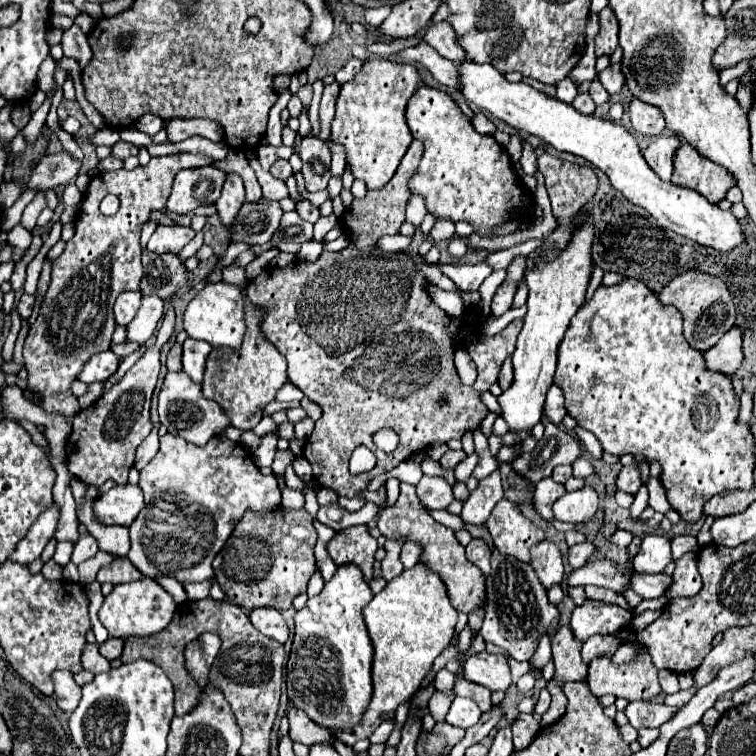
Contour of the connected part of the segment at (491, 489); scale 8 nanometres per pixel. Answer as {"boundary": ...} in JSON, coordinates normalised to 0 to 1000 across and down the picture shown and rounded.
{"boundary":[[[656,620],[643,634],[638,634],[632,644],[622,652],[608,684],[615,692],[639,694],[661,660],[664,660],[664,639],[661,639],[661,623]]]}

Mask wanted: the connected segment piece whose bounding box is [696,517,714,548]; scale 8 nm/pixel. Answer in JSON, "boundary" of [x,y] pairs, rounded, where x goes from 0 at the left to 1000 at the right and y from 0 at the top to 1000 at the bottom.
{"boundary":[[[935,684],[926,704],[921,709],[922,714],[923,714],[923,720],[927,725],[942,717],[942,712],[940,712],[940,708],[938,705],[938,700],[939,700],[943,690],[944,690],[943,684]]]}

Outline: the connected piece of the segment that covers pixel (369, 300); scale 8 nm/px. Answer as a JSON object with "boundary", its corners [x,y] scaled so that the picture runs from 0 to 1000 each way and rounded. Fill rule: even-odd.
{"boundary":[[[548,184],[540,194],[521,237],[500,253],[487,253],[481,263],[466,266],[466,271],[452,282],[450,292],[455,308],[463,308],[463,324],[447,335],[426,335],[418,348],[386,345],[378,353],[352,353],[341,366],[336,366],[325,380],[325,393],[341,406],[349,406],[347,417],[347,443],[376,470],[381,478],[381,504],[392,509],[407,528],[426,538],[426,552],[418,557],[413,575],[407,578],[402,602],[413,615],[415,634],[434,647],[447,649],[452,657],[471,657],[487,647],[487,639],[505,626],[519,623],[526,612],[542,607],[550,599],[558,599],[574,586],[593,586],[595,581],[608,581],[616,570],[630,570],[635,557],[643,552],[646,541],[638,533],[635,522],[656,507],[661,485],[669,472],[680,467],[683,446],[690,435],[690,422],[680,422],[667,438],[653,446],[643,446],[635,438],[635,414],[632,409],[619,409],[619,443],[630,451],[619,456],[619,470],[632,485],[632,501],[627,509],[611,509],[601,485],[601,464],[608,459],[606,446],[606,422],[585,411],[563,385],[566,369],[548,351],[545,340],[534,332],[508,335],[497,327],[497,319],[479,319],[479,298],[529,298],[534,290],[534,276],[540,271],[542,250],[540,237],[553,224],[561,192]],[[529,369],[542,369],[545,382],[540,388],[537,403],[529,409]],[[505,567],[521,567],[529,578],[526,594],[521,599],[503,597],[492,575]],[[481,589],[487,591],[500,612],[492,623],[466,631],[460,623],[460,607],[466,597]]]}

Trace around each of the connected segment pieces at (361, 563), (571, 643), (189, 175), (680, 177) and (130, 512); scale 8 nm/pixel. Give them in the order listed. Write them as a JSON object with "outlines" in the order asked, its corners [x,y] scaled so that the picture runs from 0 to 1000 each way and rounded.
{"outlines":[[[[484,694],[458,697],[442,705],[434,716],[431,729],[437,731],[444,747],[471,747],[476,750],[484,771],[492,766],[495,753],[495,731],[497,731],[497,713],[487,705]]],[[[751,827],[741,829],[730,843],[730,869],[733,869],[735,888],[733,888],[733,896],[722,903],[722,911],[730,919],[730,930],[728,930],[728,938],[717,946],[717,954],[714,954],[717,962],[725,962],[728,956],[738,954],[746,946],[749,922],[743,917],[743,906],[749,901],[775,898],[778,880],[772,880],[767,869],[767,858],[770,858],[770,851],[759,845]]],[[[288,221],[243,224],[233,231],[220,276],[235,284],[254,282],[265,271],[280,271],[291,261],[299,229]]],[[[902,189],[902,194],[894,200],[889,239],[923,253],[939,269],[952,269],[960,261],[960,253],[974,245],[974,237],[966,226],[926,205],[910,189]]],[[[151,642],[135,660],[124,663],[124,679],[140,694],[172,694],[190,671],[190,655],[183,642]]]]}

